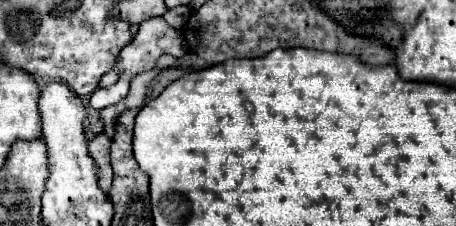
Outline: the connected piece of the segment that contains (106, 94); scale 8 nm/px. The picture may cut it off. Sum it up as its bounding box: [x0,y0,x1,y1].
[90,18,186,106]

